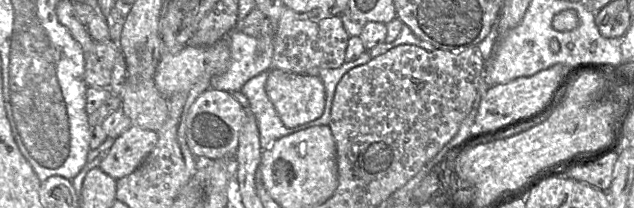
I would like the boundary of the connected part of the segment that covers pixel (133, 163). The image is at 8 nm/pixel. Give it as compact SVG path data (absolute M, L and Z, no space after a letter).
M131 125L113 143L99 168L115 180L134 172L154 149L157 132Z

